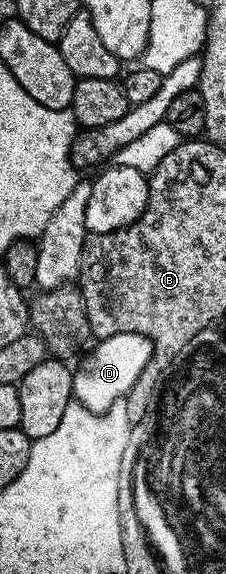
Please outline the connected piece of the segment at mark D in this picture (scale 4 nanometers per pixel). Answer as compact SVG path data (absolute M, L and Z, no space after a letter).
M118 334L96 341L94 346L95 351L74 367L73 398L84 410L102 412L114 402L126 399L133 384L137 384L137 376L141 376L151 359L151 341L140 334Z

